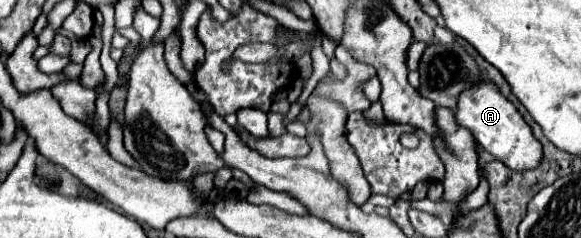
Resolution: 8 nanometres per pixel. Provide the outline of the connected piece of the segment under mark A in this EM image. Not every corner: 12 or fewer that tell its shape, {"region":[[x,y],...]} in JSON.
{"region":[[492,81],[462,91],[454,115],[510,169],[542,145]]}

